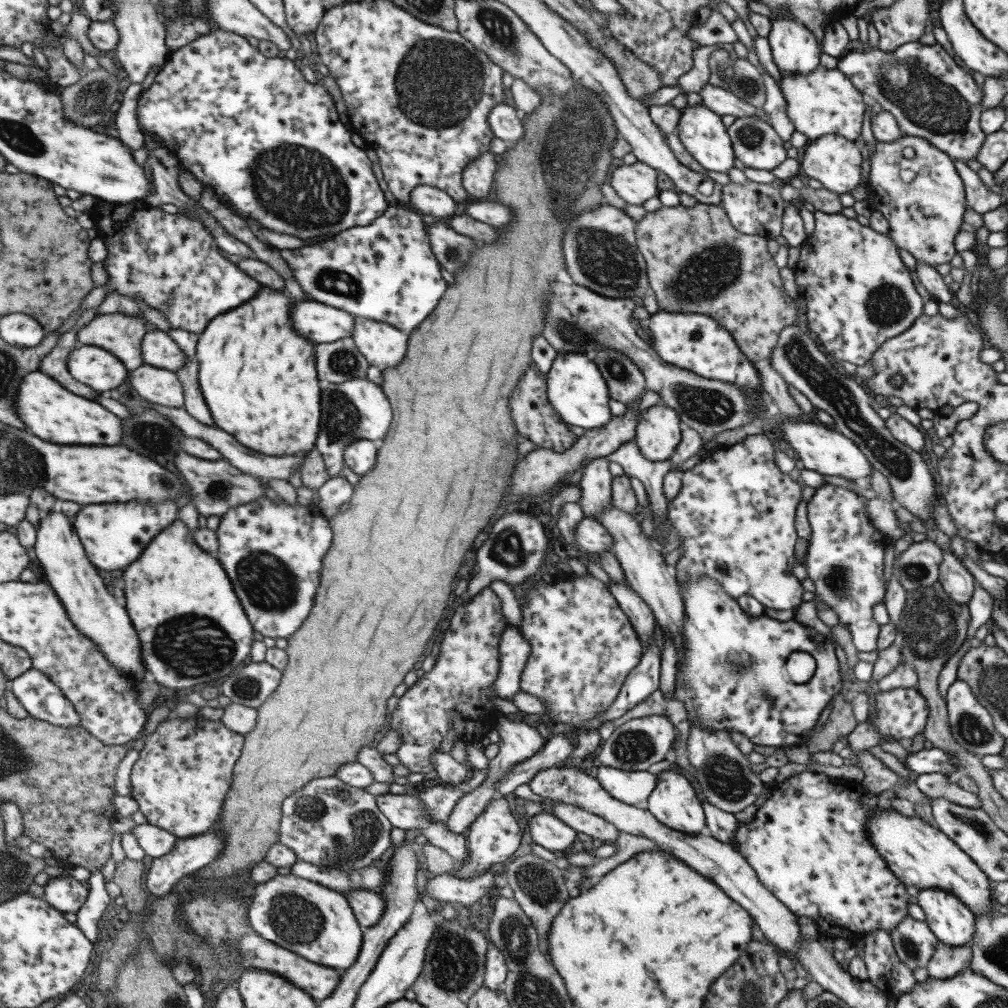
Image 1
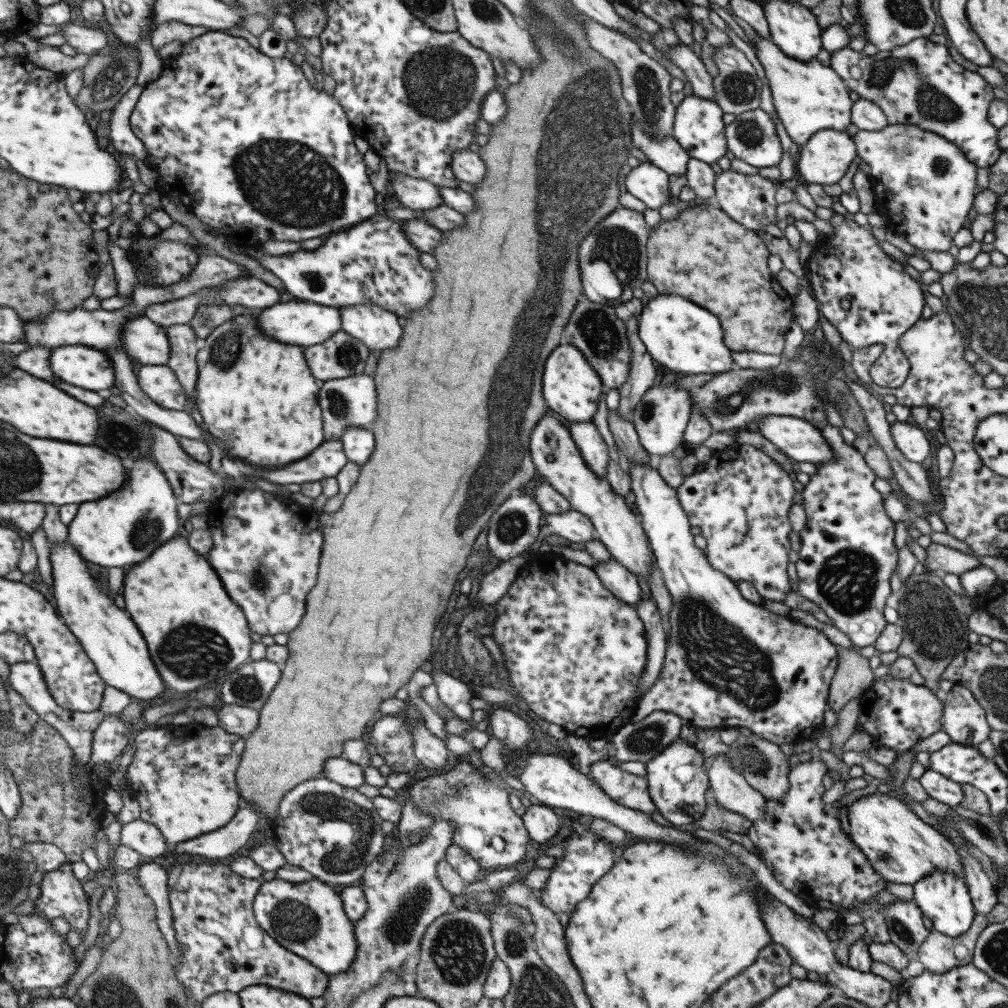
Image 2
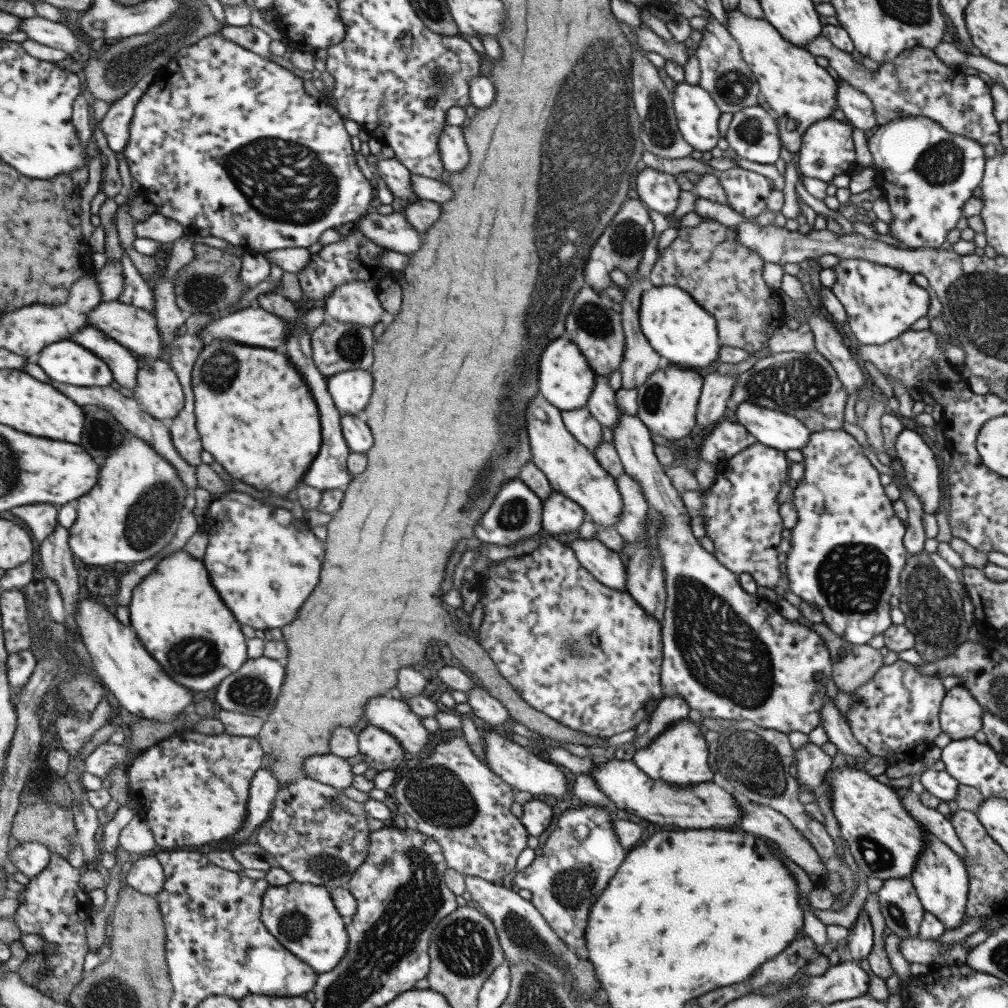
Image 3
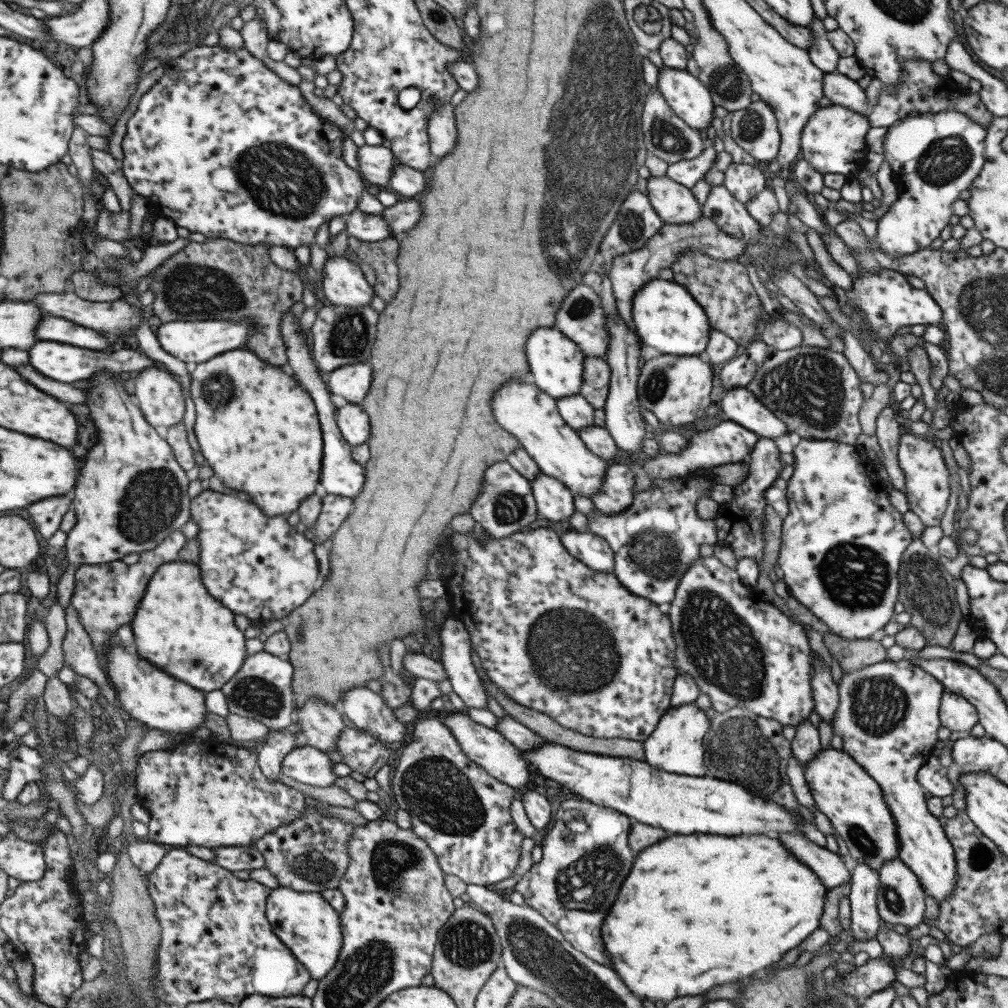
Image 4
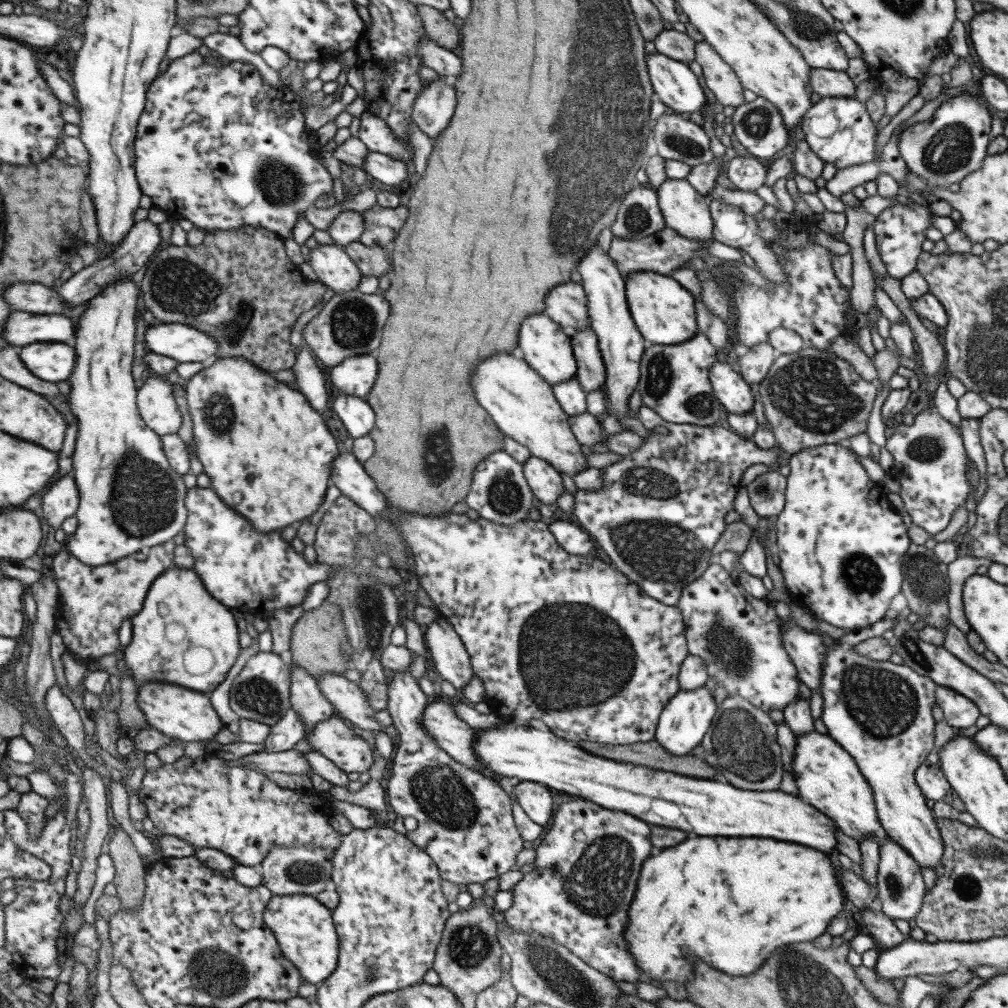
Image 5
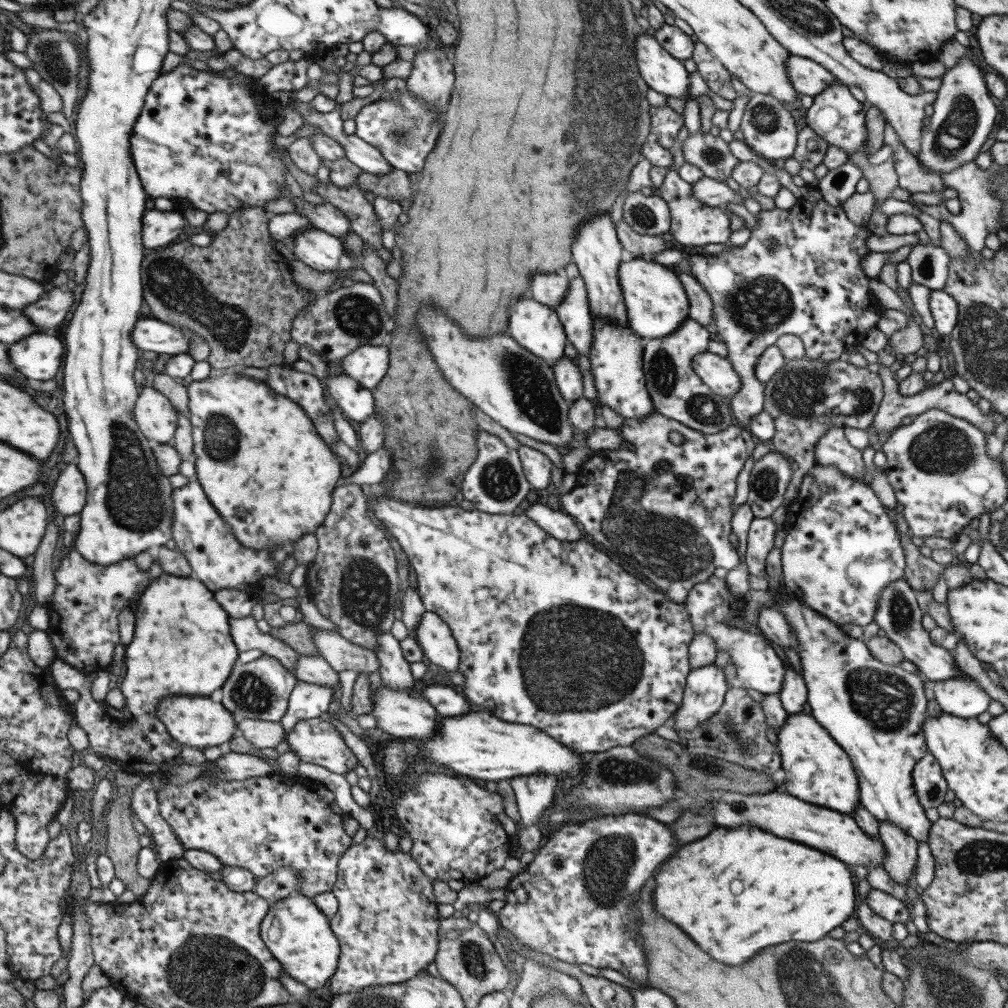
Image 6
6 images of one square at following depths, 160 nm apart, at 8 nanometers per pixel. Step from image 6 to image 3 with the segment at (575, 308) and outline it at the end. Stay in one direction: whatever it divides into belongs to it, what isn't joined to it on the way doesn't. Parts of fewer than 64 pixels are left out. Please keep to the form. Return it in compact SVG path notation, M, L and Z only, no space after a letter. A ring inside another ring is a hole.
M594 375L594 385L588 394L586 409L600 425L613 430L618 417L615 391L607 383L607 375Z

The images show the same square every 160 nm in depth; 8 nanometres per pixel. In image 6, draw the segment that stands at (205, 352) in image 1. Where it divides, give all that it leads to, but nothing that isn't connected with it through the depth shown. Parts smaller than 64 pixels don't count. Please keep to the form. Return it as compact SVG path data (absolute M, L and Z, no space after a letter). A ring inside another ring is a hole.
M236 368L223 370L223 372L213 372L201 381L192 381L185 386L188 394L188 419L192 432L192 454L196 458L194 461L195 480L198 481L202 491L205 493L209 504L215 509L215 512L221 517L221 520L229 526L235 539L239 544L247 549L264 550L271 549L271 546L284 545L287 549L291 543L301 539L304 534L314 532L318 526L325 520L330 509L331 492L339 482L339 459L335 457L331 450L321 437L317 434L313 423L303 412L303 409L292 400L273 392L264 381L256 382L242 374L238 374Z

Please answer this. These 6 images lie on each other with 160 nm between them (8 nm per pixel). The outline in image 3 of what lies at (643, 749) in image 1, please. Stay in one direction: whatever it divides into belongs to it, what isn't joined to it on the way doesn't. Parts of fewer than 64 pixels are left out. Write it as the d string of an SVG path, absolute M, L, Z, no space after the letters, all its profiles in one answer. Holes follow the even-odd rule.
M681 696L663 697L648 720L649 729L635 741L637 748L643 748L649 740L663 732L665 728L687 717L689 710L686 700Z

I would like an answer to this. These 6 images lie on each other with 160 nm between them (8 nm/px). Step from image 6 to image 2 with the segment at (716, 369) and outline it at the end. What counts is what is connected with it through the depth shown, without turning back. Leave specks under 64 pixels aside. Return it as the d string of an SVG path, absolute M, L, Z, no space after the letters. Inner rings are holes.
M765 415L756 423L757 432L791 460L816 465L834 457L820 428L806 420L796 416Z

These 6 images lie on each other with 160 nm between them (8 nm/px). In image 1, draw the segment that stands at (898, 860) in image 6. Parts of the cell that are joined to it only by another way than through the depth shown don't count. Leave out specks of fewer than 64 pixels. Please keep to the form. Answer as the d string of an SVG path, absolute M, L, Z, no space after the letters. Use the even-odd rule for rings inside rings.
M912 917L902 918L889 932L888 935L892 940L892 947L896 952L897 958L912 971L917 966L924 967L932 955L934 946L938 940L929 930L925 921L918 921Z

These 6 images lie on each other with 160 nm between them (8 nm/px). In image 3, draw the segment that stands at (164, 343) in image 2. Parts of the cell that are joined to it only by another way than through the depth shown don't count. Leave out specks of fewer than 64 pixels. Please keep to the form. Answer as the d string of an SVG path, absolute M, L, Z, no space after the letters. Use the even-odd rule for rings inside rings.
M117 300L100 302L93 310L86 312L86 322L123 346L127 351L134 352L137 356L143 356L147 363L164 358L162 340L156 327L156 318L148 310L137 308L132 304L123 304Z

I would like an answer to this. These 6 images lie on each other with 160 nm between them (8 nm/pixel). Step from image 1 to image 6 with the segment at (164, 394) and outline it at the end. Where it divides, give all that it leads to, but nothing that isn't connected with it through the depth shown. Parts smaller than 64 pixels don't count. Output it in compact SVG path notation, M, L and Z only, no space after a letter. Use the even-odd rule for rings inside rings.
M143 387L137 395L134 421L142 435L152 444L166 444L176 429L175 410L169 399L153 387Z

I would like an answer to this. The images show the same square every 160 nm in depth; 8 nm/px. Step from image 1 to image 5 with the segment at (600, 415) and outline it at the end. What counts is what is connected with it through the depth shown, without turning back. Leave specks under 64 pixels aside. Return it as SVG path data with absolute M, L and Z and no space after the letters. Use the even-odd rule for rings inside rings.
M535 313L527 316L519 326L517 336L517 354L533 369L547 384L567 380L576 374L576 360L571 351L569 334L553 322L545 313Z

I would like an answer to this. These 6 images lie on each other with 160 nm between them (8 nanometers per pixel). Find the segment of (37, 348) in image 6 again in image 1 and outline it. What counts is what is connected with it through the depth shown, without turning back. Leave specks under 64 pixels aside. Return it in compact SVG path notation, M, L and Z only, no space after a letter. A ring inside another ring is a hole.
M82 345L71 350L66 360L69 374L95 392L113 390L127 376L123 363L116 356L94 345Z

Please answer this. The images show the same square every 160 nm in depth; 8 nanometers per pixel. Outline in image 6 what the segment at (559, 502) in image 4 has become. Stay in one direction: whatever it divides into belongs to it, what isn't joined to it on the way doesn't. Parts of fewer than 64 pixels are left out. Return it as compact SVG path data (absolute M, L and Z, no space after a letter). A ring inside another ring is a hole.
M521 443L518 444L516 451L528 483L537 489L545 488L549 484L550 470L553 466L551 461L541 452Z

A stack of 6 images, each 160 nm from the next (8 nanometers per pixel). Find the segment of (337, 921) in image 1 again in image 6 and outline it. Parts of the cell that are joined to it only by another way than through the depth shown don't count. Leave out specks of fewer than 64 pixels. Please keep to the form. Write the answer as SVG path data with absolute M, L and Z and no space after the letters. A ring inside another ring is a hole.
M301 893L279 899L261 919L259 936L282 970L308 989L319 988L336 969L339 945L330 929L328 917Z

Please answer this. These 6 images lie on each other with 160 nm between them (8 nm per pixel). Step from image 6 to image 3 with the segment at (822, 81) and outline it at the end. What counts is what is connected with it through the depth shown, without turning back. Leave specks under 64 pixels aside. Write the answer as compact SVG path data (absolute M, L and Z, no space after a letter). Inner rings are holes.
M841 79L837 82L837 107L855 129L867 131L877 125L869 98Z

